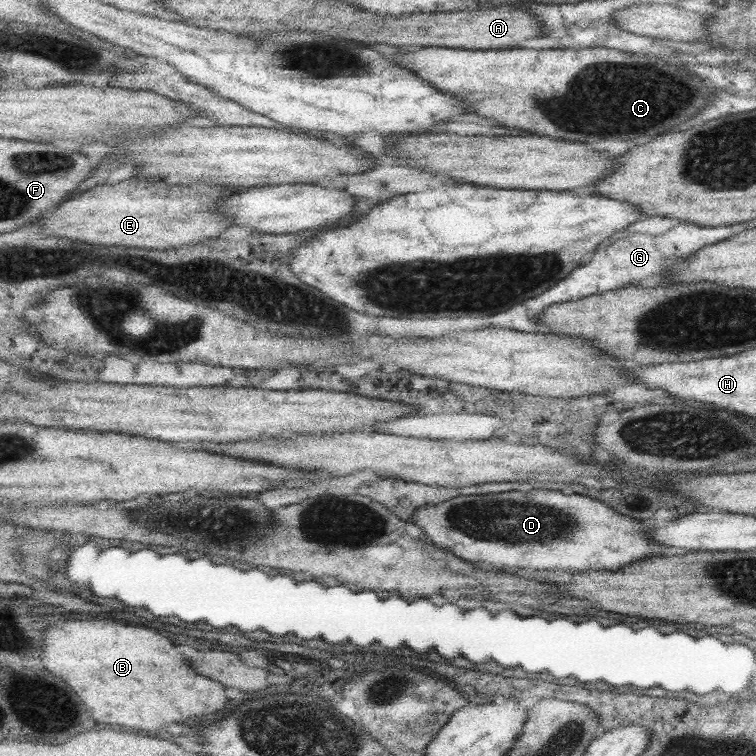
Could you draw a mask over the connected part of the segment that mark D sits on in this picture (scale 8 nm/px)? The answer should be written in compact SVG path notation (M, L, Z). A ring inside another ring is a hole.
M509 488L507 492L461 495L452 498L451 500L440 502L439 504L425 505L414 514L412 526L414 531L420 535L421 538L430 541L435 546L446 548L447 550L453 552L453 554L461 556L462 558L472 562L481 560L484 563L489 564L494 569L545 569L550 571L561 569L570 573L583 572L587 569L614 571L617 570L617 568L621 568L621 566L625 566L625 564L629 564L629 562L633 562L633 560L643 560L643 558L649 558L653 556L653 554L663 555L665 553L671 553L671 551L665 548L665 546L662 546L662 544L657 544L656 542L647 540L648 528L643 527L643 525L633 524L631 520L635 519L633 519L633 517L616 513L615 510L611 509L611 507L587 495L577 493L562 494L560 491L548 489L532 489L527 492L513 492L513 490Z

